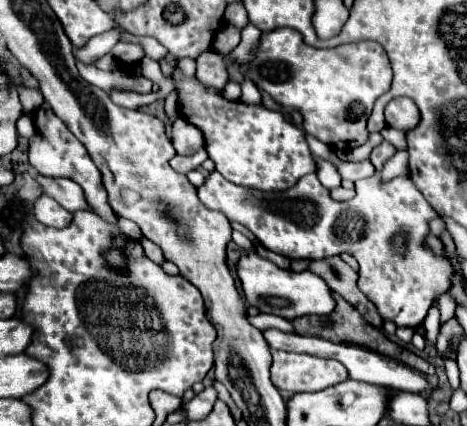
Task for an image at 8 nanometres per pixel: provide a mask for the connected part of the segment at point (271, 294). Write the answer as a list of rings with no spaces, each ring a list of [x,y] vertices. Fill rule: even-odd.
[[[249,250],[249,252],[243,252],[243,256],[237,262],[237,276],[241,278],[247,304],[259,308],[259,312],[279,314],[287,320],[293,320],[305,314],[329,316],[333,312],[333,298],[331,298],[329,286],[325,284],[325,280],[321,280],[321,276],[309,270],[303,270],[303,272],[281,270],[273,262],[255,254],[255,250]]]

